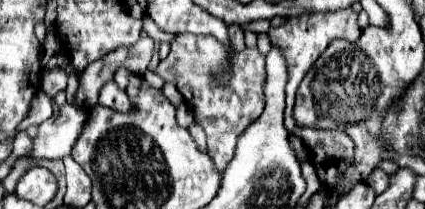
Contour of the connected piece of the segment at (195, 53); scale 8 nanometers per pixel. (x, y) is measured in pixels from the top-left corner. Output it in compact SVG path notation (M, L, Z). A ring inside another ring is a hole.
M180 33L170 43L170 55L162 59L156 67L156 73L178 87L178 91L184 95L188 107L194 111L196 123L206 131L208 135L208 155L218 167L220 173L228 167L238 135L262 115L264 111L264 55L258 49L244 49L240 52L229 52L218 39L206 37L206 35L192 35L192 33ZM226 63L231 63L232 79L226 87L214 87L210 83L210 77L218 73Z

